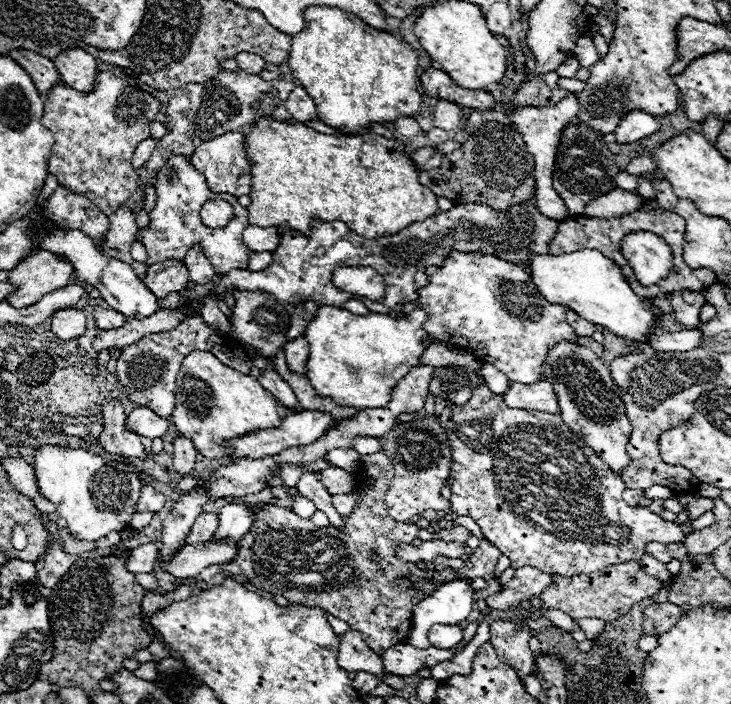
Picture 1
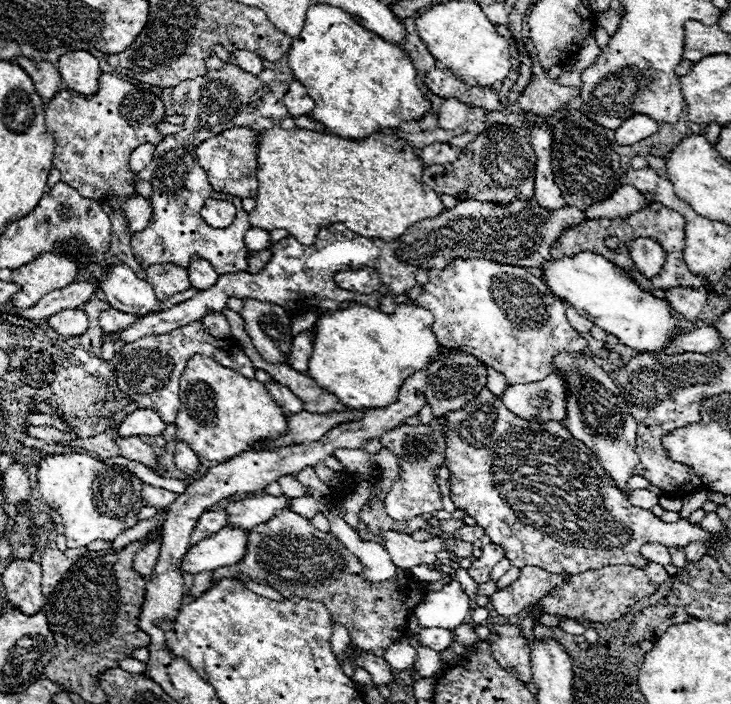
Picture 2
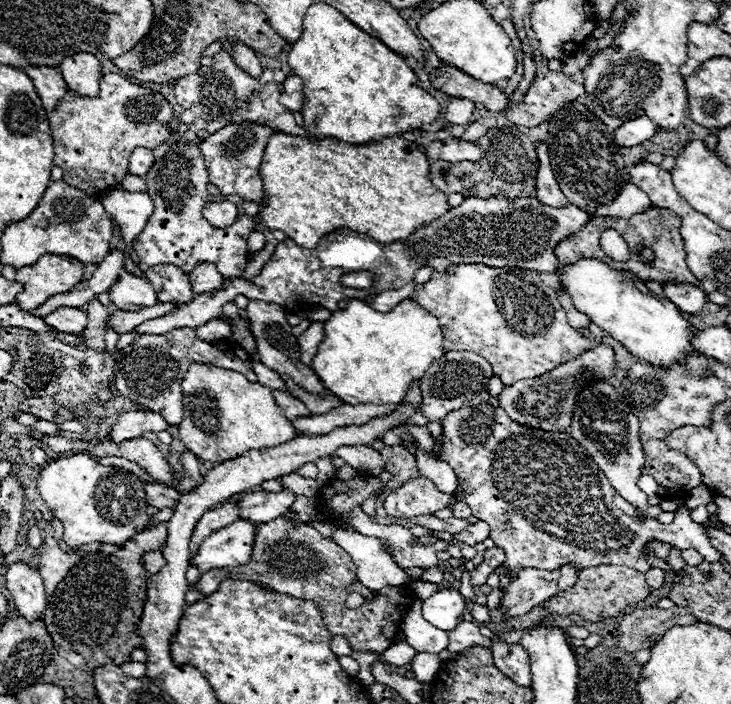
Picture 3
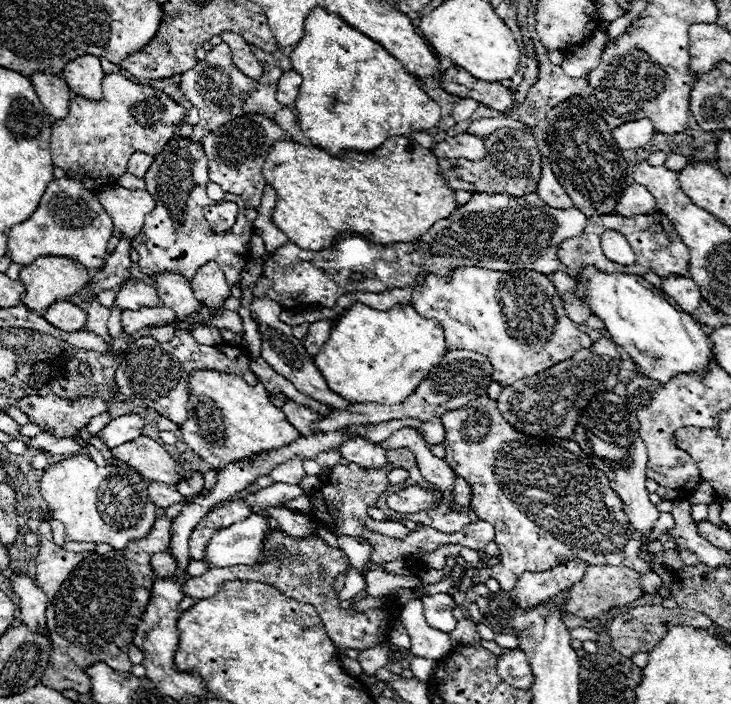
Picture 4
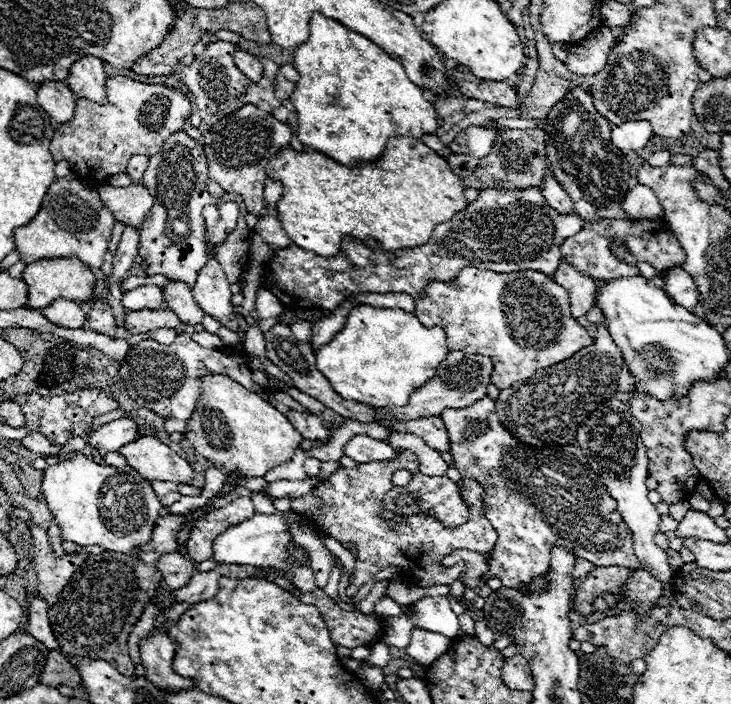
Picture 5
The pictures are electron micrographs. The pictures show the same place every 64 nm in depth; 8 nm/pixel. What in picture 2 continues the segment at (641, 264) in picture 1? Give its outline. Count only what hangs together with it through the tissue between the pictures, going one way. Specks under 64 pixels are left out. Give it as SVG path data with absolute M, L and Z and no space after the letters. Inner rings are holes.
M636 238L632 242L626 244L626 248L630 250L630 258L634 260L636 268L646 274L646 276L656 276L660 274L660 268L664 264L664 250L660 248L660 244L652 242L650 238Z

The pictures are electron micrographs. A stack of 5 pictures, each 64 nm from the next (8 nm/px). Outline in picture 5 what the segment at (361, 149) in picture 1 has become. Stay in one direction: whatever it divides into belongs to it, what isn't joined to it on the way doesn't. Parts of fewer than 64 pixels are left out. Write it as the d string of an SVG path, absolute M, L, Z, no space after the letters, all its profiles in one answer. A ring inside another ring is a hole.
M408 136L390 138L384 156L376 164L360 168L346 168L320 152L294 152L286 146L270 160L266 174L284 184L284 194L278 202L278 220L288 238L302 250L312 250L324 258L336 256L342 250L342 240L346 236L360 240L372 250L384 252L422 246L432 238L438 224L452 220L456 212L468 206L462 176L454 174L452 168L448 168L446 158L438 152L422 144L418 138Z

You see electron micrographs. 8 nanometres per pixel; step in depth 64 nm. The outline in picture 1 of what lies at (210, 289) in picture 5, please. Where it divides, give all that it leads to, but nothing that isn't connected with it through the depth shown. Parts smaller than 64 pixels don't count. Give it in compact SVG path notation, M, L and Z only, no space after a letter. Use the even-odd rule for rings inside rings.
M192 248L192 250L186 254L184 266L188 268L190 280L192 280L194 284L206 284L206 282L210 282L210 280L214 278L214 274L216 274L214 268L212 268L212 264L208 262L208 258L200 252L200 248Z

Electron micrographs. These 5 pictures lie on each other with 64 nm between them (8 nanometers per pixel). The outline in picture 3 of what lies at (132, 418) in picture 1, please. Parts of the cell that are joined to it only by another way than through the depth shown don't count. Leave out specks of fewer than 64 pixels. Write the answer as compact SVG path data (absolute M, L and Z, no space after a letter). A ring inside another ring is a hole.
M126 412L110 428L108 438L112 442L120 444L124 440L138 438L138 436L142 436L142 432L148 432L148 430L152 430L152 432L168 430L168 426L170 424L156 412Z

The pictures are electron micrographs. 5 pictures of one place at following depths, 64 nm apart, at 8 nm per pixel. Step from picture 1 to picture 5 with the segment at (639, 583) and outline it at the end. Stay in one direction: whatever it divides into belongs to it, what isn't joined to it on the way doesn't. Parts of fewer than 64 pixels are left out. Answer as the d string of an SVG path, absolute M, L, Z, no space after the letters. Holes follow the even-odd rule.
M608 566L608 568L594 568L586 580L576 588L576 594L574 594L574 608L588 616L592 612L592 604L590 600L600 594L600 592L612 592L612 594L618 594L620 592L620 586L624 586L624 582L628 580L630 576L630 570L628 568L616 568L616 566Z

